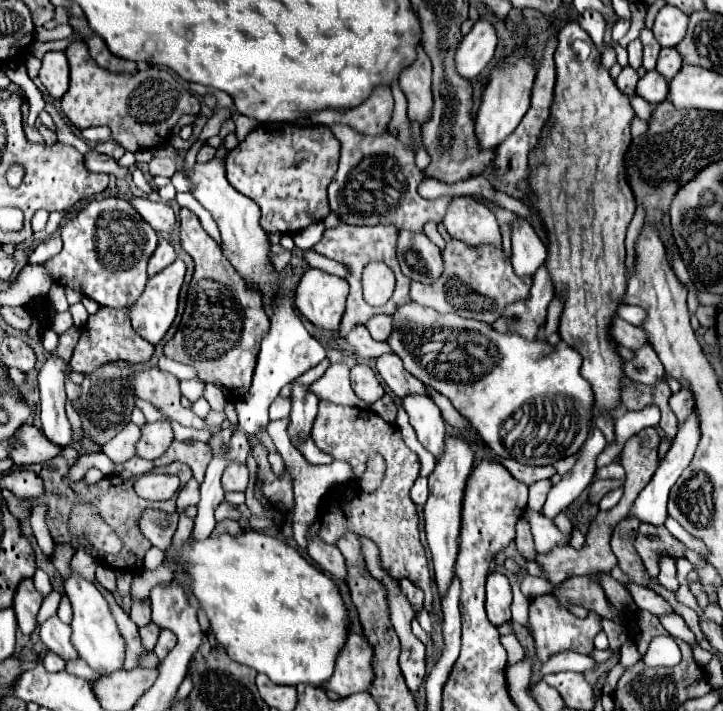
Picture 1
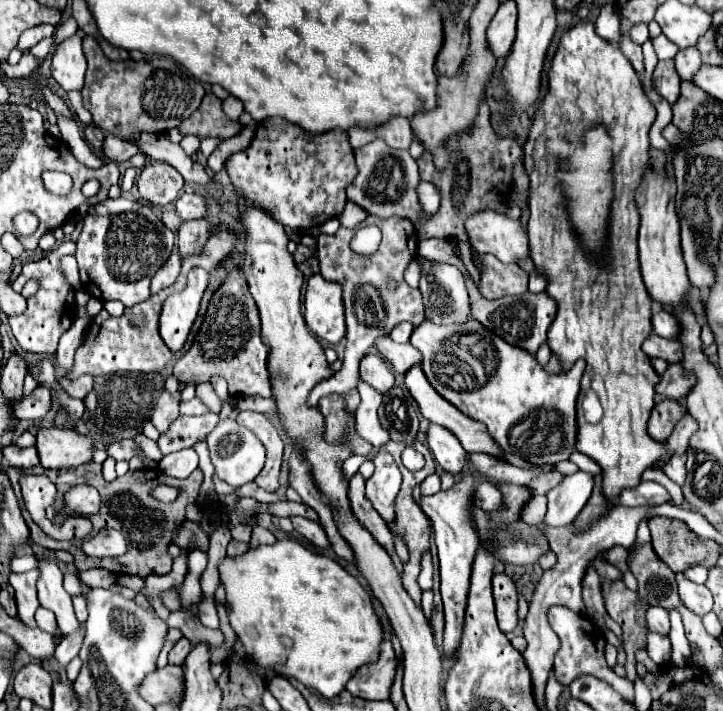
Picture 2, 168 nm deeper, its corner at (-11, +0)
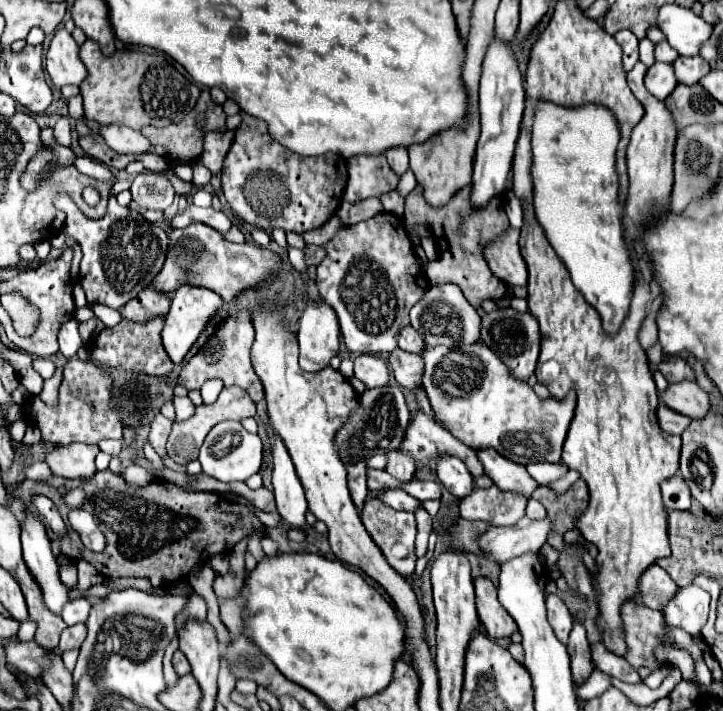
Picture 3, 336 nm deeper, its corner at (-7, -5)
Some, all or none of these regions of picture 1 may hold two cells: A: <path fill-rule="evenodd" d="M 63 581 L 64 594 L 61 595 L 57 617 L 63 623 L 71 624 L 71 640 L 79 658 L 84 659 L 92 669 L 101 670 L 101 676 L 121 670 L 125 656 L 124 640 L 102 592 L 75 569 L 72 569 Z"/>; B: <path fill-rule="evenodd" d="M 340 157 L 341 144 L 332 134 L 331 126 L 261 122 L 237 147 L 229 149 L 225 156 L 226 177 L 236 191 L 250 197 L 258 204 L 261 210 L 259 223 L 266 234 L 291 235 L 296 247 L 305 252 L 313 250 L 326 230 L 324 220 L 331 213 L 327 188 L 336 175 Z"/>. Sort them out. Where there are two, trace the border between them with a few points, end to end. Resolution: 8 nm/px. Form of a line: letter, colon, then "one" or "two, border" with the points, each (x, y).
A: two, border (63, 595), (67, 597), (71, 606), (71, 623)
B: two, border (323, 222), (321, 220), (313, 222), (298, 230), (292, 236)

